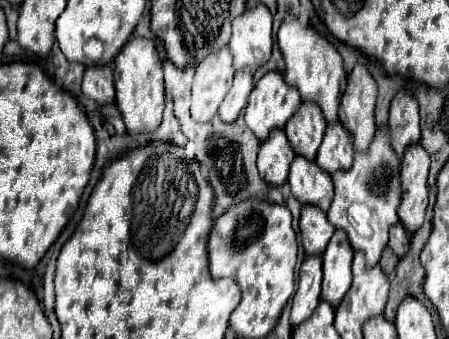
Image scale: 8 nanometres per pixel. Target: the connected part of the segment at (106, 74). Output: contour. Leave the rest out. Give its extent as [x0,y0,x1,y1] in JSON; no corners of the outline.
[82,66,114,104]

